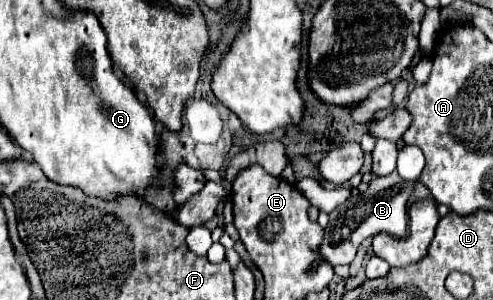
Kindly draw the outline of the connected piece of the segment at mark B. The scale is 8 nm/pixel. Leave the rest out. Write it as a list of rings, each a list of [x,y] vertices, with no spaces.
[[[398,172],[390,176],[374,176],[370,180],[370,186],[364,194],[350,196],[338,210],[330,214],[330,224],[326,226],[326,236],[320,246],[320,254],[332,264],[350,264],[356,256],[358,246],[364,240],[374,238],[374,234],[386,232],[396,238],[404,238],[408,230],[408,206],[414,194],[416,182],[414,180],[404,180]]]

